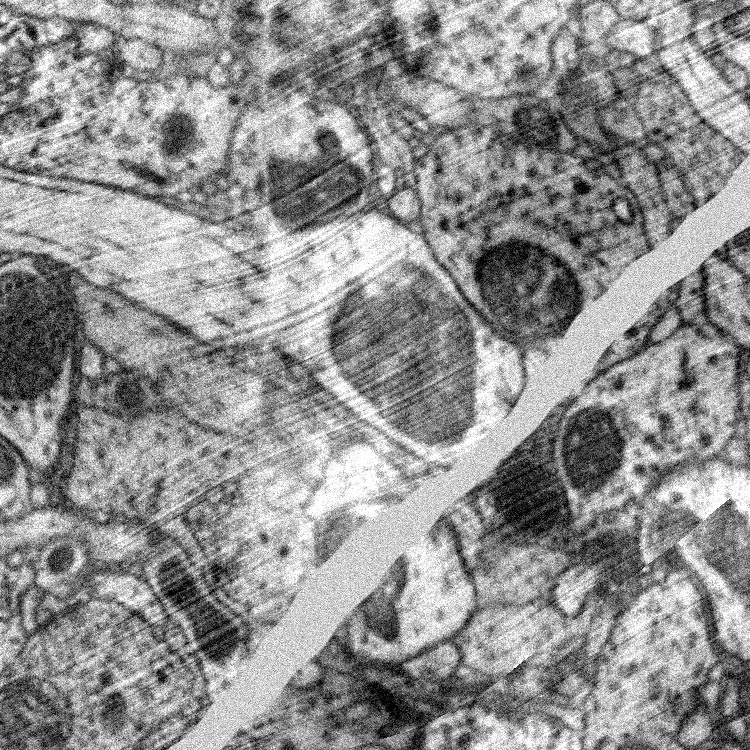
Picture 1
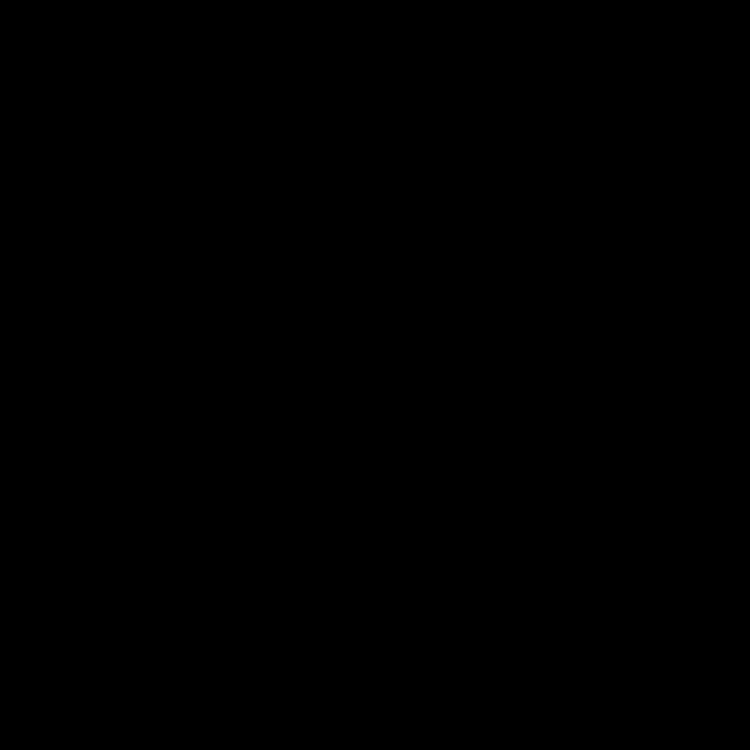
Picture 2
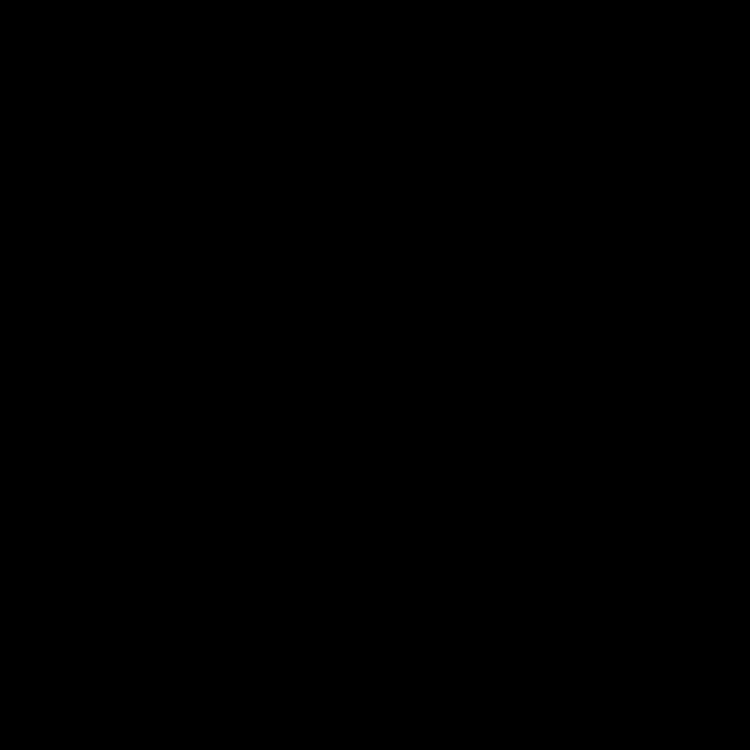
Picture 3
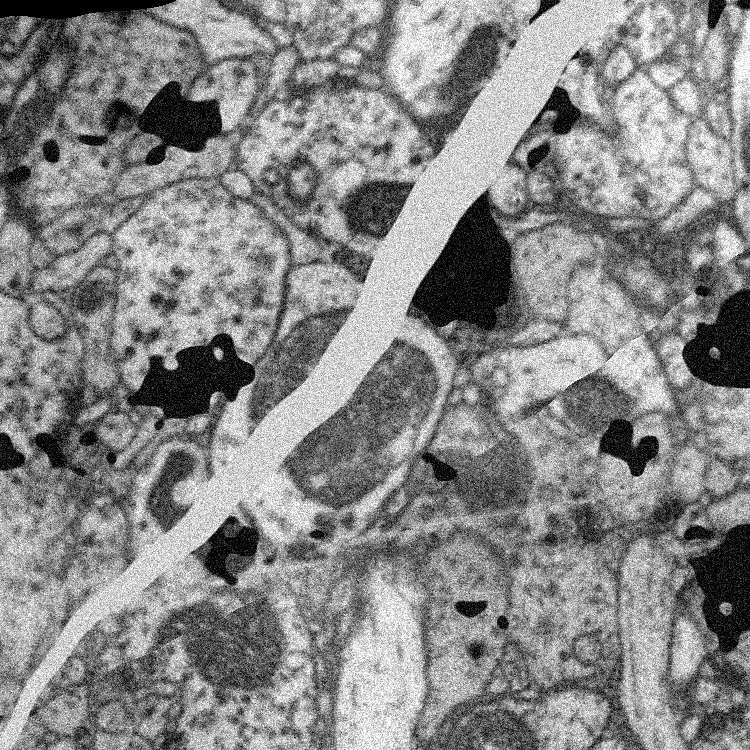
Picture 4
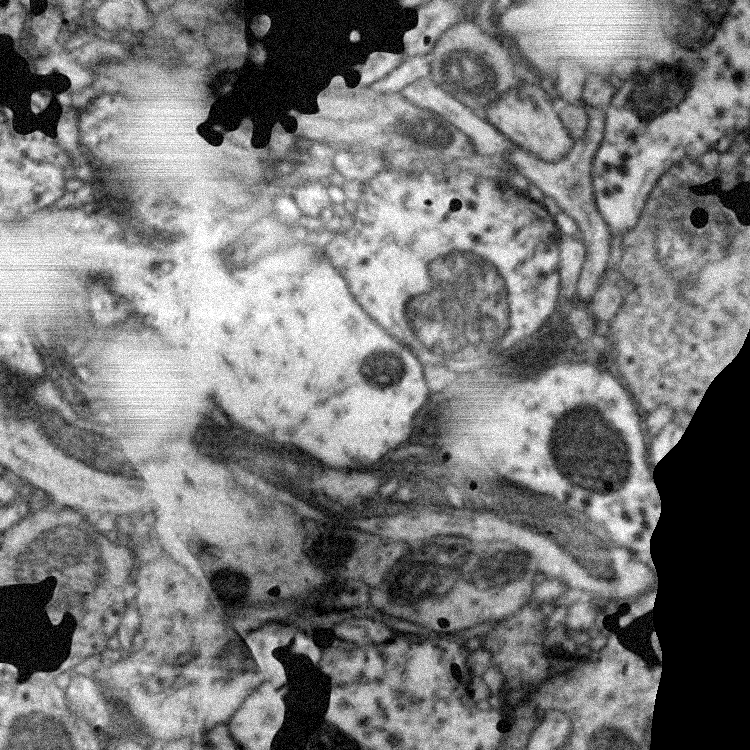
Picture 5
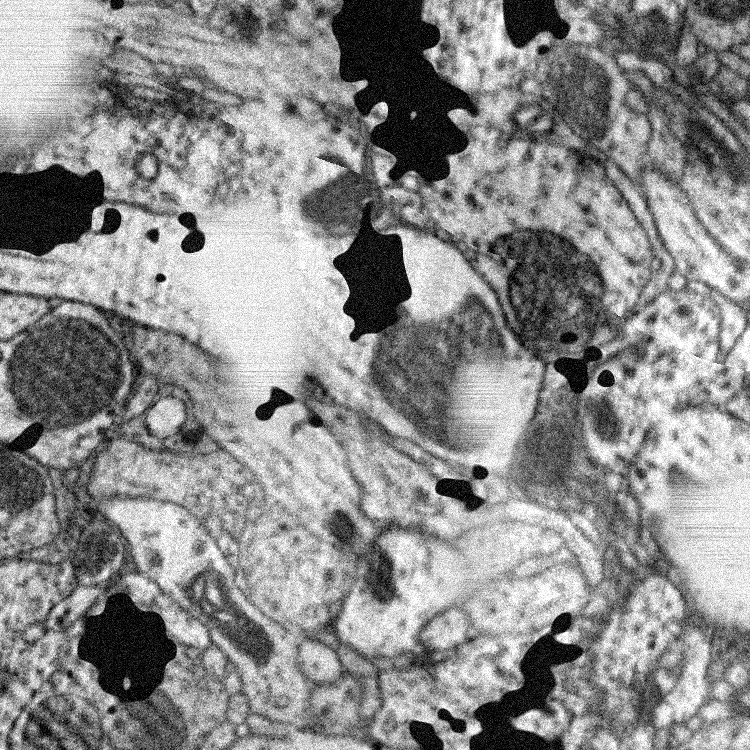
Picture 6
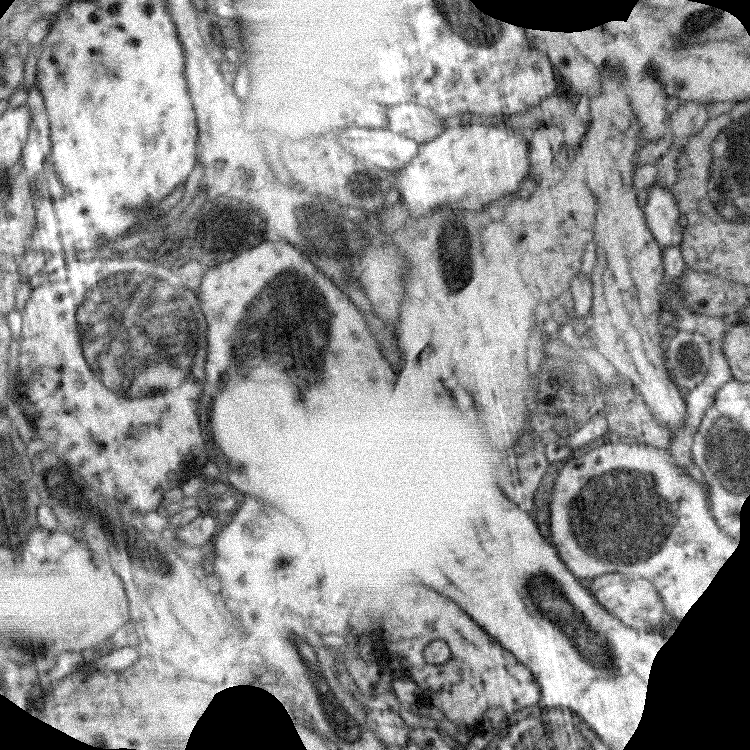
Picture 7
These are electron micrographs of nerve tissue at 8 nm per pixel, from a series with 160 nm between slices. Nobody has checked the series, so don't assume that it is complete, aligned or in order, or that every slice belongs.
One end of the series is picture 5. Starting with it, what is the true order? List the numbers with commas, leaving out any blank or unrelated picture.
5, 7, 6, 1, 4

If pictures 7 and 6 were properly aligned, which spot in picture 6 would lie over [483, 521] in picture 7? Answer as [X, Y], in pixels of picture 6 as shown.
[173, 291]

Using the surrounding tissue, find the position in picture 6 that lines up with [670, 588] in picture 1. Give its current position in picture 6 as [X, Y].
[650, 579]

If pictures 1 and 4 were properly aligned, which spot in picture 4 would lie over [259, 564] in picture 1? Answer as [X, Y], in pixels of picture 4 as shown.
[651, 485]

